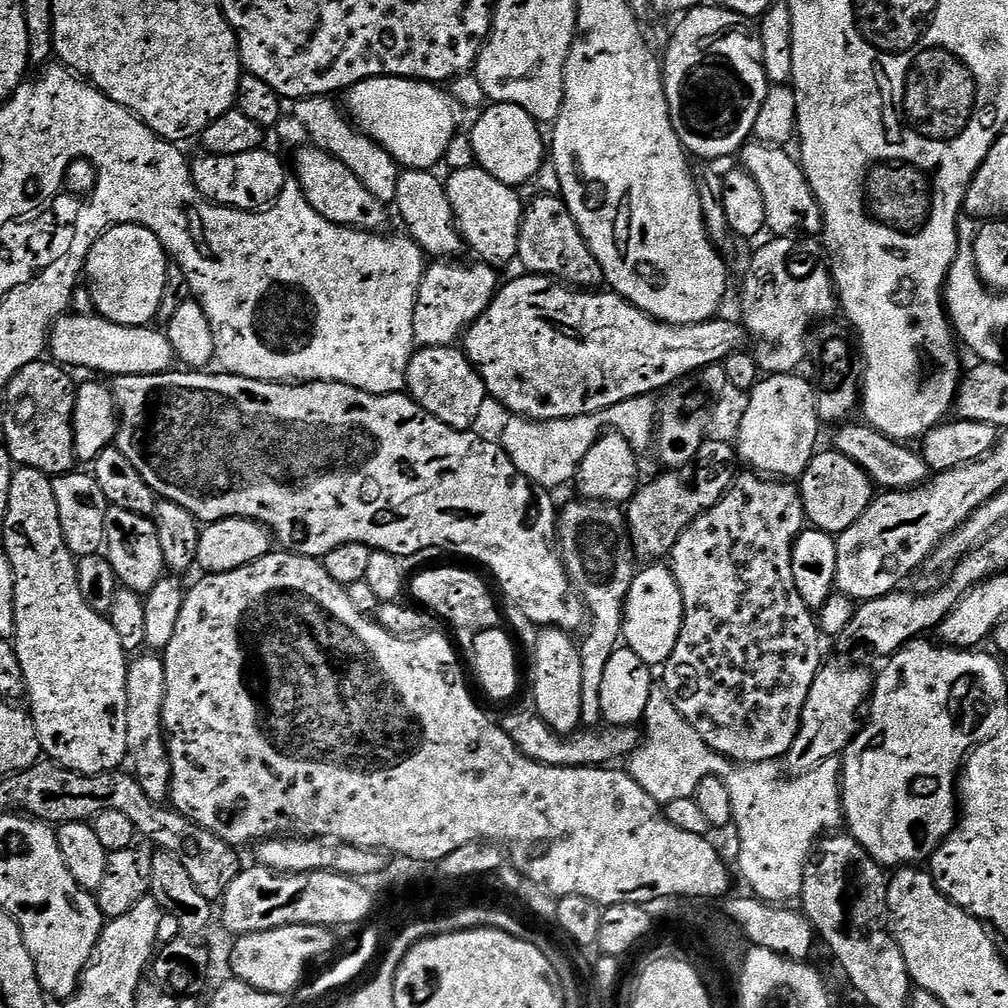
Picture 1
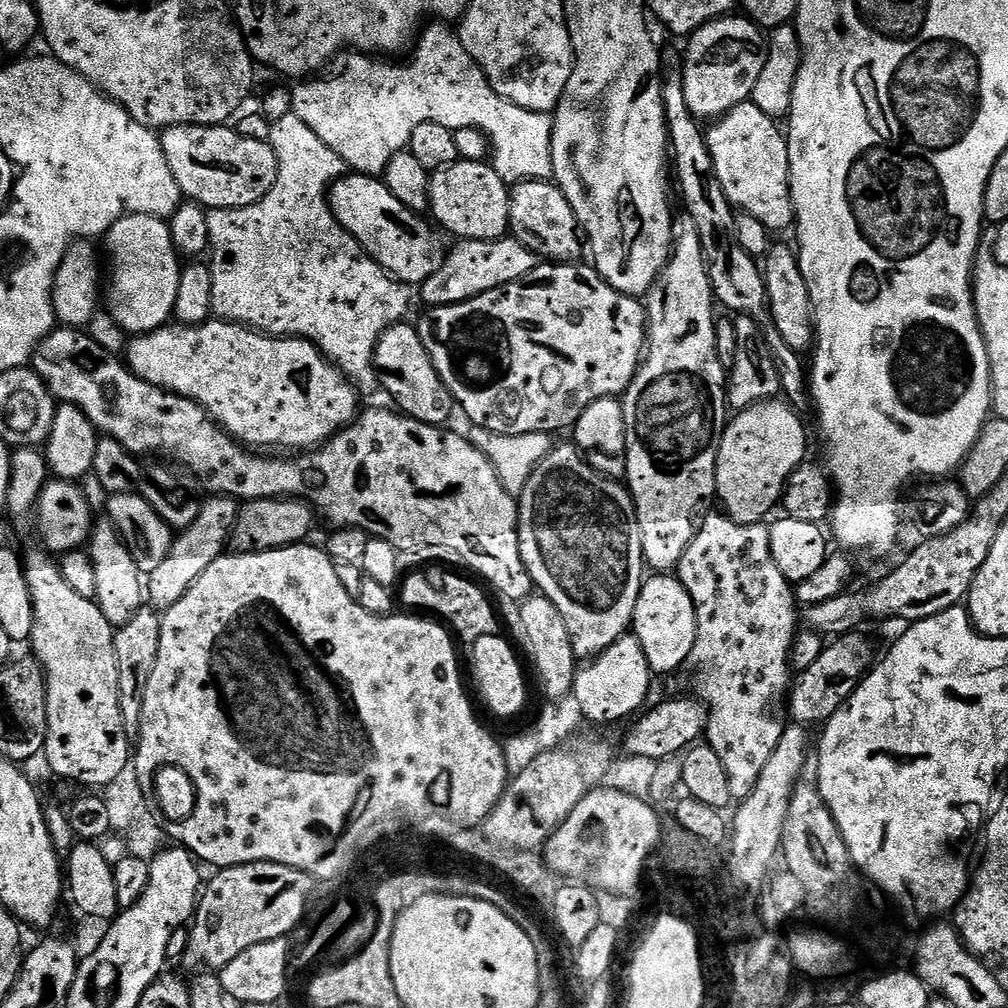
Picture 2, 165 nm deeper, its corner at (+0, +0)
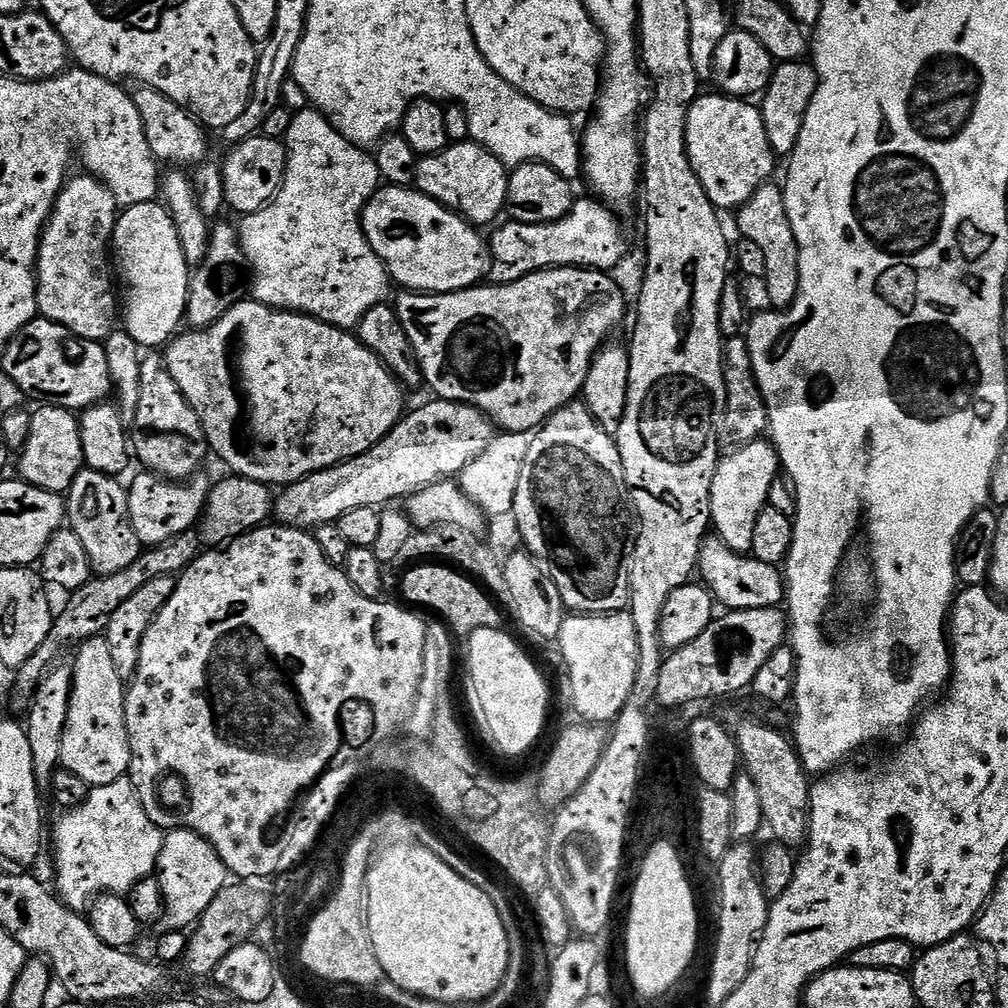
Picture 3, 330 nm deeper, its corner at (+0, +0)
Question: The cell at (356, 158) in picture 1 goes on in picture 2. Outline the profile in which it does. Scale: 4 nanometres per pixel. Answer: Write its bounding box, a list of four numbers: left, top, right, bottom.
[292,22,556,186]

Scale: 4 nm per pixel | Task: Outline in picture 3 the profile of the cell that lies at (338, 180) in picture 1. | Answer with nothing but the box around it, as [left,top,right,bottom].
[362,186,490,294]

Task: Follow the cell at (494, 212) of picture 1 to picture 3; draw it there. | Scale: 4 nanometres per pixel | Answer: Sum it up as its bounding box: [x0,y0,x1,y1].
[415,142,509,226]

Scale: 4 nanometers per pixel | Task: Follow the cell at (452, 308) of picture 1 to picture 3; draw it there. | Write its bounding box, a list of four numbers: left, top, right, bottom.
[490,197,626,284]

